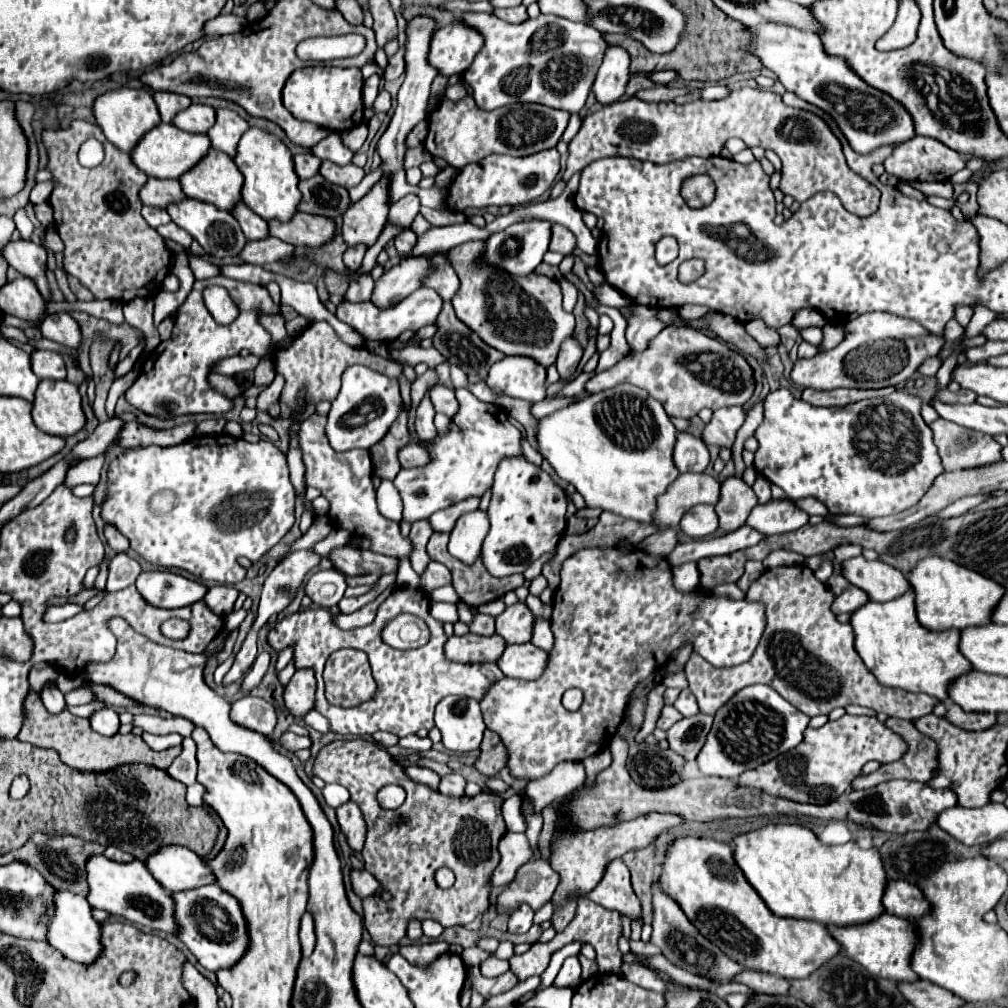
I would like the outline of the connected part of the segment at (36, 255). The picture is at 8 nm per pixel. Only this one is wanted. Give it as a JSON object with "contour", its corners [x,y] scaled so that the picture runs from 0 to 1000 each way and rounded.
{"contour":[[[11,239],[5,245],[5,257],[21,273],[33,277],[39,291],[47,301],[51,301],[51,287],[47,281],[47,253],[45,245],[31,239]]]}

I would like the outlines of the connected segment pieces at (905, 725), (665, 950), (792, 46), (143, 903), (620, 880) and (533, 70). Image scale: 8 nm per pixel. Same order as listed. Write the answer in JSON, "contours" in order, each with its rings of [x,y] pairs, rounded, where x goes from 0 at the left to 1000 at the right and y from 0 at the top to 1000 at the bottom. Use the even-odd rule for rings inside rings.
{"contours":[[[[884,711],[884,713],[878,715],[878,721],[884,723],[886,727],[890,727],[900,737],[898,751],[894,751],[894,753],[890,753],[886,757],[876,757],[864,769],[856,769],[856,767],[850,769],[844,775],[846,783],[866,781],[870,777],[884,775],[884,773],[900,773],[900,775],[918,777],[926,769],[926,765],[930,763],[928,735],[918,731],[910,723],[906,723],[904,715],[896,715],[896,713],[886,713]]],[[[648,874],[648,926],[646,926],[646,936],[652,938],[656,941],[656,945],[672,959],[676,961],[682,961],[686,965],[693,965],[693,967],[699,967],[699,969],[705,969],[709,971],[711,977],[715,975],[723,975],[725,969],[735,961],[735,957],[731,957],[727,951],[719,949],[703,932],[699,932],[689,920],[688,916],[680,910],[676,898],[664,890],[652,874]]],[[[751,25],[745,31],[751,35],[745,53],[773,76],[781,90],[822,112],[848,152],[860,154],[876,144],[888,146],[910,134],[904,112],[884,94],[860,84],[836,57],[822,55],[809,33],[783,25]]],[[[102,848],[90,850],[86,860],[86,874],[88,874],[88,890],[86,894],[92,902],[102,902],[112,908],[120,908],[132,916],[148,920],[150,924],[162,924],[168,928],[178,926],[178,916],[174,912],[174,892],[172,888],[148,866],[144,856],[130,854],[130,856],[114,856]]],[[[608,852],[598,866],[598,872],[584,884],[578,886],[576,890],[581,890],[598,898],[600,902],[614,904],[622,910],[634,910],[636,908],[636,898],[634,892],[626,880],[624,872],[624,862],[616,852]]],[[[459,13],[459,19],[465,25],[473,27],[473,31],[477,31],[481,39],[479,49],[473,53],[471,61],[459,74],[459,78],[469,88],[473,106],[487,110],[505,102],[537,102],[551,108],[559,108],[563,112],[574,112],[578,108],[588,86],[592,68],[598,61],[598,53],[602,49],[602,43],[592,29],[584,25],[572,25],[568,21],[561,21],[559,17],[549,15],[535,15],[533,19],[523,19],[515,25],[501,23],[495,17],[483,13]]]]}

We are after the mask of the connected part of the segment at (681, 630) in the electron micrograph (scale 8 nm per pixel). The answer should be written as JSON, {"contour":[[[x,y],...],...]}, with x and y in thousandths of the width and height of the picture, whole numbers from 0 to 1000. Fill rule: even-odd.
{"contour":[[[604,543],[604,545],[578,545],[576,549],[570,549],[568,553],[564,553],[561,557],[559,564],[557,564],[557,580],[551,586],[549,610],[547,610],[547,624],[549,624],[549,630],[551,630],[551,640],[549,640],[549,646],[545,646],[545,660],[541,662],[541,668],[533,676],[511,676],[511,674],[499,672],[491,680],[487,680],[487,684],[483,686],[483,689],[477,695],[479,715],[487,725],[497,729],[497,735],[501,737],[501,741],[505,745],[505,757],[503,759],[507,763],[507,769],[509,771],[521,771],[523,775],[537,773],[539,769],[543,769],[557,755],[576,755],[576,753],[600,743],[604,739],[604,733],[608,731],[610,723],[614,721],[614,717],[618,713],[618,705],[622,701],[622,691],[628,686],[628,682],[634,676],[638,676],[650,662],[660,660],[664,648],[668,644],[672,644],[678,636],[684,634],[688,638],[688,644],[697,654],[703,654],[705,660],[709,660],[709,662],[727,662],[727,660],[733,660],[733,658],[737,658],[739,654],[743,654],[747,650],[747,644],[751,642],[751,636],[755,632],[755,624],[757,622],[759,622],[759,606],[757,606],[755,598],[725,596],[721,592],[707,592],[707,590],[691,588],[691,586],[688,586],[688,588],[672,588],[668,584],[668,578],[666,578],[666,561],[662,559],[660,553],[648,553],[648,551],[642,551],[642,549],[632,547],[632,545],[628,545],[624,549],[616,549],[610,543]],[[564,682],[574,682],[578,686],[578,697],[576,697],[576,701],[572,705],[563,705],[557,699],[557,689]]]}

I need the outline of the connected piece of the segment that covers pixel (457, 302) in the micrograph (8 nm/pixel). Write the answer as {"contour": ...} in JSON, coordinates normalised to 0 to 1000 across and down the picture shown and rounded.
{"contour":[[[463,239],[445,249],[447,263],[457,275],[457,291],[449,295],[453,314],[481,336],[483,342],[501,352],[527,354],[539,364],[549,362],[561,334],[570,330],[570,313],[557,305],[557,287],[553,279],[529,271],[509,275],[497,271],[497,267],[469,267],[473,251],[477,251],[477,239]]]}

